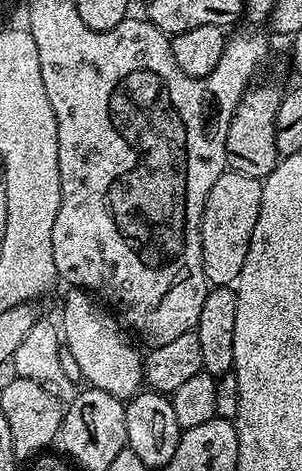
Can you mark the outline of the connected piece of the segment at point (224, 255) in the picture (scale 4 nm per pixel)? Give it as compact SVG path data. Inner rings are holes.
M226 172L214 180L214 188L206 196L206 204L200 221L202 240L202 264L204 275L213 287L232 286L246 264L246 252L250 248L250 236L254 236L254 224L258 224L258 212L262 208L262 182L245 174Z

